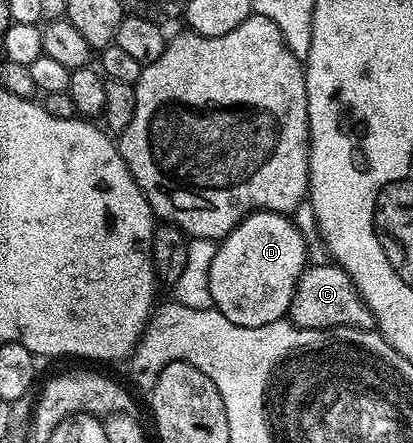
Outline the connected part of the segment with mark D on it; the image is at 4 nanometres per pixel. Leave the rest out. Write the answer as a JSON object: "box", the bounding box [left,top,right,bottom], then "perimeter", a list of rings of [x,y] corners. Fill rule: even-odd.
{"box":[209,212,308,326],"perimeter":[[[253,212],[218,241],[216,257],[209,268],[209,290],[212,291],[214,309],[237,326],[265,326],[280,323],[290,313],[295,286],[308,267],[305,242],[297,230],[294,219],[281,212]]]}

